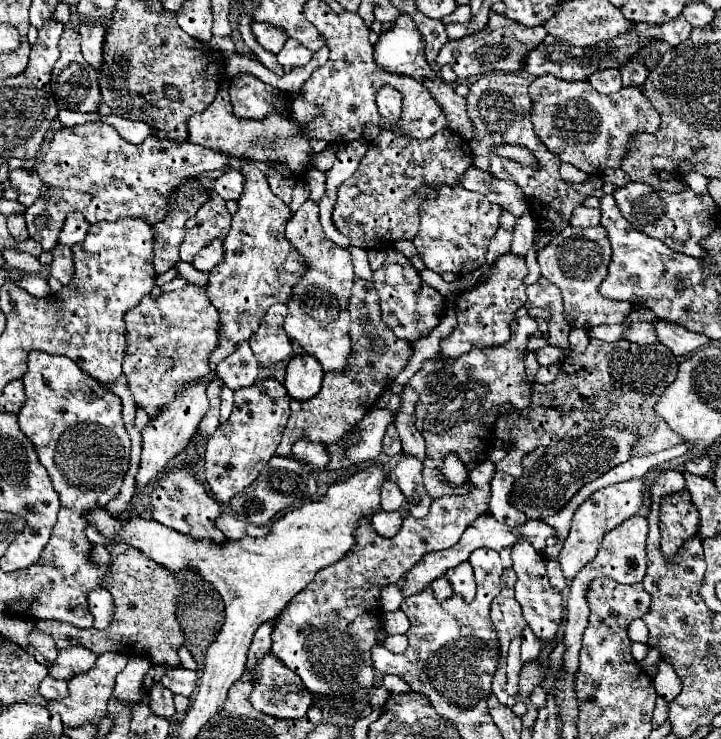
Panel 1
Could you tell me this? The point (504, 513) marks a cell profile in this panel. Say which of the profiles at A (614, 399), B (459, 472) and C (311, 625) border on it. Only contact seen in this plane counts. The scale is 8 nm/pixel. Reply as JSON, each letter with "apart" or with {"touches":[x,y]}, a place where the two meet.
{"A":{"touches":[506,473]},"B":"apart","C":{"touches":[489,491]}}

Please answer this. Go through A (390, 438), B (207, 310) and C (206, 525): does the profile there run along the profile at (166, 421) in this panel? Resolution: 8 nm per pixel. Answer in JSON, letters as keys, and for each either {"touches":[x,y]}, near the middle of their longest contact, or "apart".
{"A":"apart","B":{"touches":[177,397]},"C":{"touches":[157,479]}}

